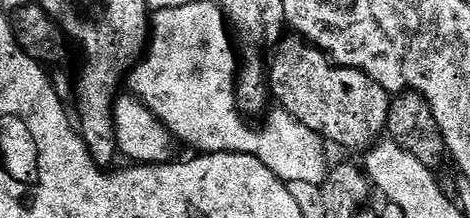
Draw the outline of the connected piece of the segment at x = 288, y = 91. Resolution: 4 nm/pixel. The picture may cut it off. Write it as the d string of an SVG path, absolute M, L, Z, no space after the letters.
M285 37L279 43L275 51L276 60L270 64L270 80L274 85L275 97L276 94L280 97L279 105L329 143L337 142L348 150L361 152L377 145L381 137L379 134L382 132L384 134L388 130L388 116L392 112L389 91L379 86L370 75L363 74L360 70L351 70L348 66L337 66L319 47L312 45L303 37L295 37Z

